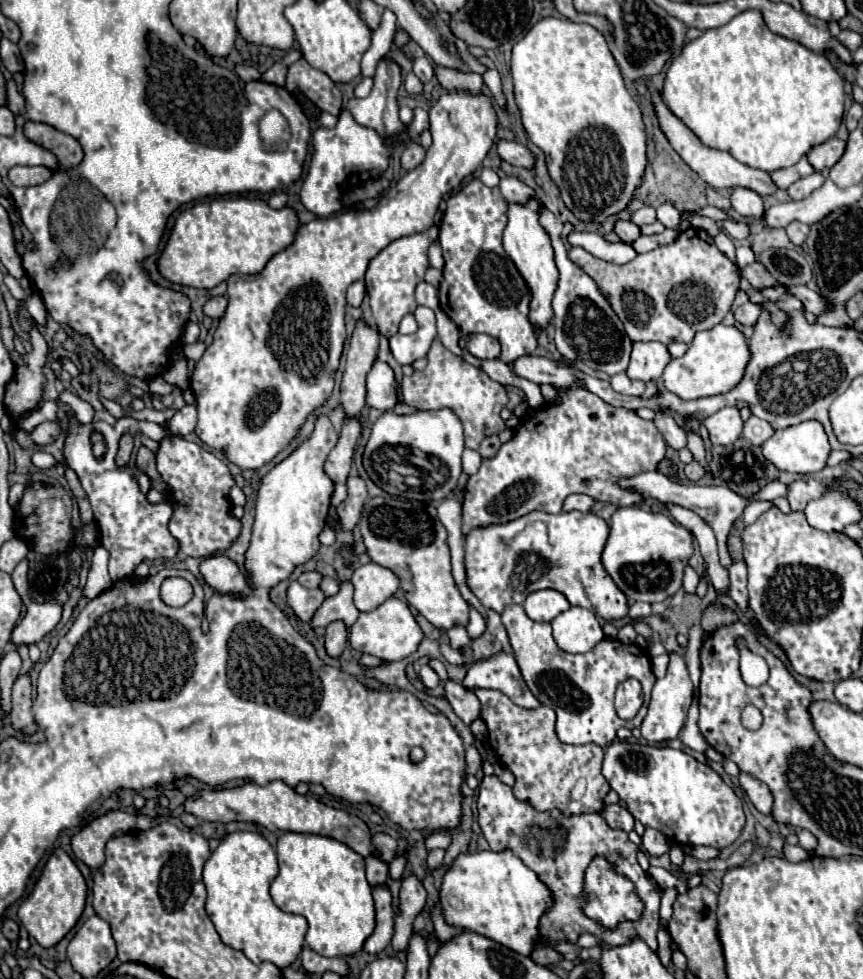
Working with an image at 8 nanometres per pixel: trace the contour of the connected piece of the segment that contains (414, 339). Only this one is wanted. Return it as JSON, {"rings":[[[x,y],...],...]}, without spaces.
{"rings":[[[418,306],[414,316],[416,316],[416,322],[420,326],[416,334],[410,334],[410,336],[396,334],[390,338],[390,350],[400,364],[412,364],[418,358],[424,358],[430,344],[436,338],[434,312],[426,306]]]}

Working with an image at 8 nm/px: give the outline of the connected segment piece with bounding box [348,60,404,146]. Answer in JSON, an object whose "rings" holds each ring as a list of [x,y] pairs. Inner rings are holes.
{"rings":[[[380,60],[372,92],[366,98],[352,98],[348,102],[348,110],[360,126],[376,130],[386,146],[392,144],[392,136],[404,132],[404,124],[398,118],[398,102],[396,92],[402,84],[400,68],[394,62]]]}

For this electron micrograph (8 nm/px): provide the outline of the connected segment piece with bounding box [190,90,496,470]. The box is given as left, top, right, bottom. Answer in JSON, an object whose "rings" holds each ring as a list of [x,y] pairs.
{"rings":[[[462,90],[444,92],[430,108],[430,132],[432,146],[428,148],[424,162],[406,172],[400,182],[382,196],[376,208],[346,210],[330,218],[316,218],[308,224],[300,224],[292,244],[272,256],[260,274],[232,274],[226,280],[228,308],[220,318],[212,344],[194,366],[190,388],[198,408],[196,436],[210,448],[224,452],[224,456],[242,470],[256,470],[288,448],[308,414],[324,406],[330,398],[334,390],[334,372],[346,340],[346,288],[364,278],[368,262],[392,240],[424,232],[432,226],[444,192],[460,188],[488,154],[496,138],[496,112],[484,94],[472,96]]]}

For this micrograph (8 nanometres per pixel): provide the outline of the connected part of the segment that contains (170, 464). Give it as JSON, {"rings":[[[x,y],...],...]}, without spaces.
{"rings":[[[164,436],[156,450],[156,468],[162,480],[170,486],[172,518],[168,528],[178,540],[180,550],[192,558],[208,558],[228,550],[240,536],[242,522],[230,514],[230,488],[236,484],[228,466],[210,450],[182,436]]]}

